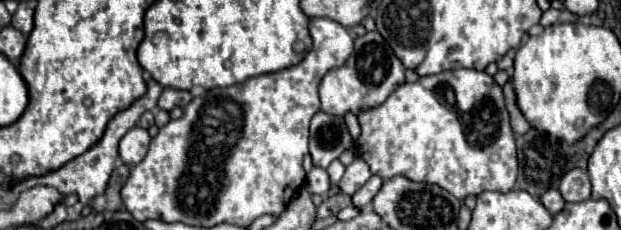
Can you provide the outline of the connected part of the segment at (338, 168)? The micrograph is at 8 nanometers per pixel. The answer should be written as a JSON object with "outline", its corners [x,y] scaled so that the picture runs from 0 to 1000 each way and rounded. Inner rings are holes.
{"outline":[[[541,691],[541,700],[528,726],[528,752],[531,752],[531,787],[535,787],[535,822],[528,830],[528,848],[541,848],[541,839],[548,839],[548,830],[541,830],[541,804],[544,804],[548,770],[554,761],[554,717]]]}

